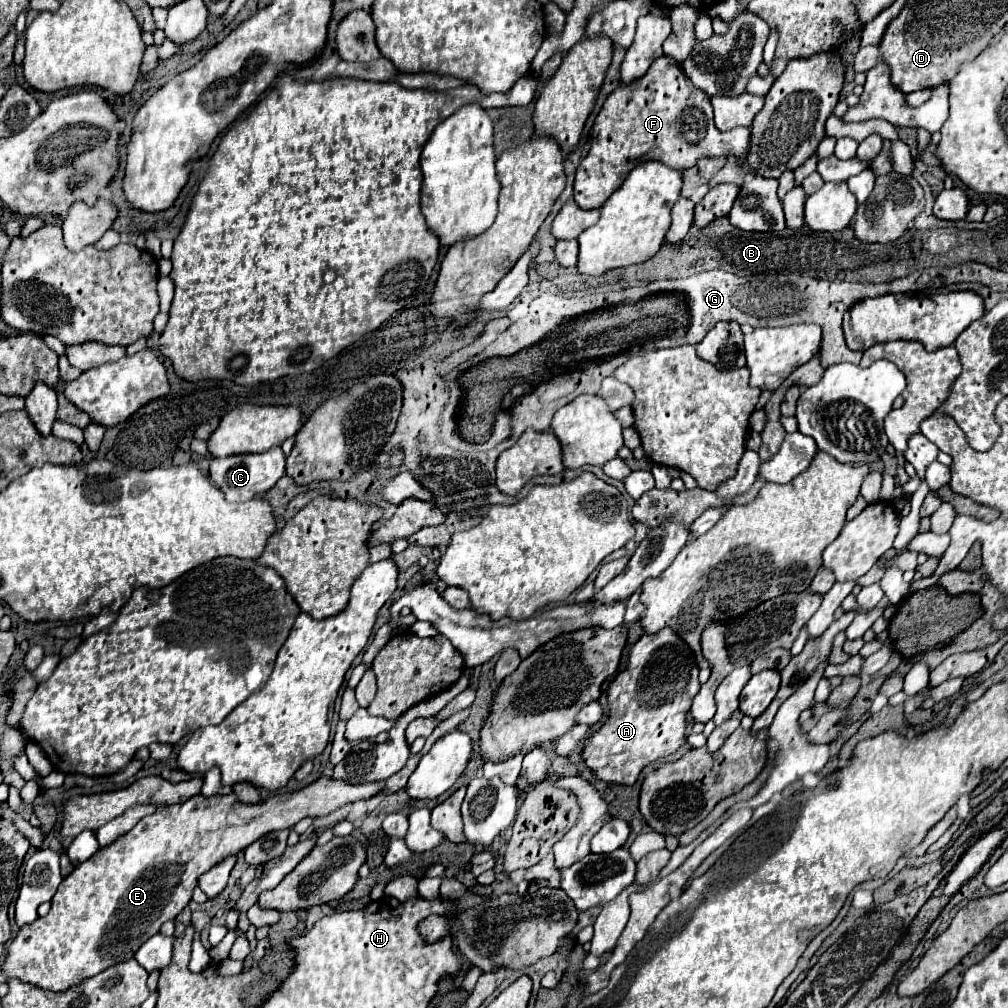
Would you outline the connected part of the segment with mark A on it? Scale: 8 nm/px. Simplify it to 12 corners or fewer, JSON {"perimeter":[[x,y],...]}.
{"perimeter":[[670,628],[644,634],[606,690],[582,760],[634,786],[686,744],[698,666]]}

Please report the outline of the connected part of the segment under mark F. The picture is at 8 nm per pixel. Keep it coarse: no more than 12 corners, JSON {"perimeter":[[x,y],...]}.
{"perimeter":[[660,58],[598,112],[574,200],[600,208],[636,164],[680,172],[746,160],[750,130],[720,132],[698,88],[654,90]]}

